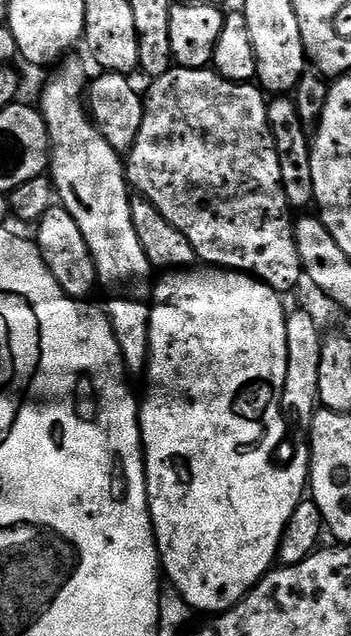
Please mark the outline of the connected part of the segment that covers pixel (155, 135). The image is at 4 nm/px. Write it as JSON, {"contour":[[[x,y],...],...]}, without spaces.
{"contour":[[[173,67],[166,71],[166,75],[159,77],[158,83],[149,85],[152,86],[149,87],[148,93],[146,92],[144,97],[142,127],[134,147],[129,149],[126,154],[126,172],[129,186],[139,196],[145,197],[150,203],[154,203],[154,207],[158,207],[158,211],[162,215],[162,219],[166,219],[166,223],[178,227],[178,231],[182,231],[182,235],[186,235],[190,247],[194,247],[197,258],[205,266],[225,271],[247,273],[263,281],[265,285],[270,286],[277,293],[287,295],[299,281],[302,281],[302,270],[298,247],[296,246],[296,226],[293,214],[287,208],[284,208],[285,210],[276,209],[279,205],[283,206],[285,204],[284,188],[282,187],[282,167],[278,163],[278,151],[274,143],[272,128],[268,122],[268,101],[266,100],[265,90],[256,83],[227,81],[221,73],[216,72],[211,67],[202,69]]]}

